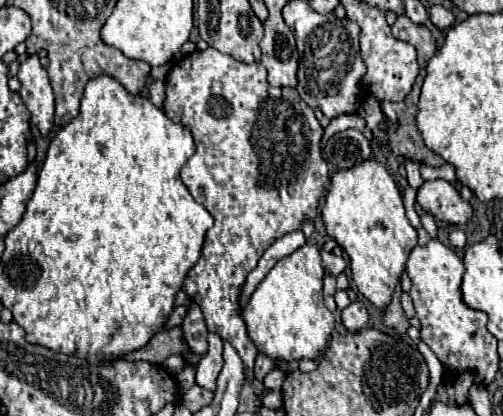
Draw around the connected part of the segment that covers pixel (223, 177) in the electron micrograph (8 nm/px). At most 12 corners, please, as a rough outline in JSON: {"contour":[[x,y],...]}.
{"contour":[[214,47],[166,77],[214,217],[184,291],[254,381],[238,295],[314,221],[324,127]]}

